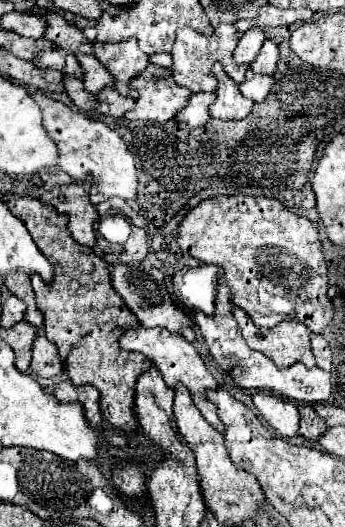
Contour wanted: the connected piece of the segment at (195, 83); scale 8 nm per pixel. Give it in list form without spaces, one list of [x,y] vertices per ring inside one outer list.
[[[220,24],[220,26],[214,28],[212,34],[200,34],[194,28],[180,28],[176,32],[176,42],[174,42],[172,52],[170,52],[172,54],[172,62],[174,62],[172,64],[174,80],[178,84],[186,86],[190,92],[214,92],[218,80],[212,76],[212,66],[216,62],[220,62],[224,74],[240,84],[242,76],[246,72],[246,64],[242,64],[242,66],[234,64],[234,58],[232,58],[234,44],[238,44],[238,36],[236,36],[234,24]]]

